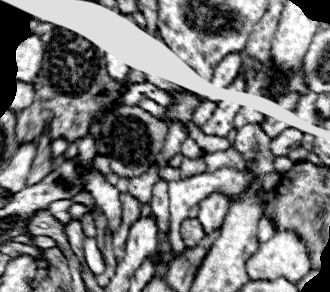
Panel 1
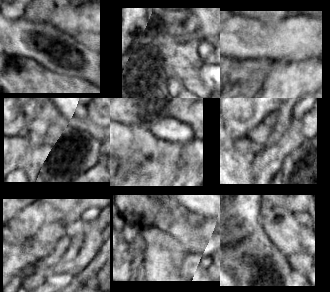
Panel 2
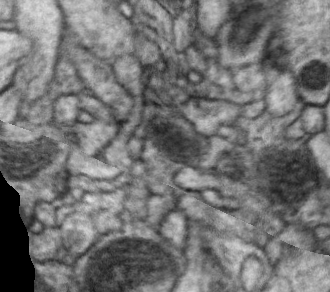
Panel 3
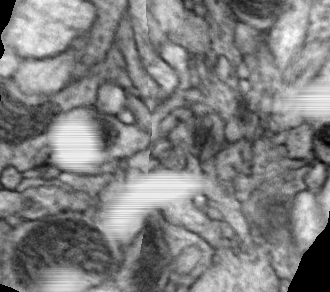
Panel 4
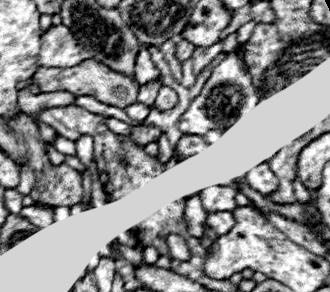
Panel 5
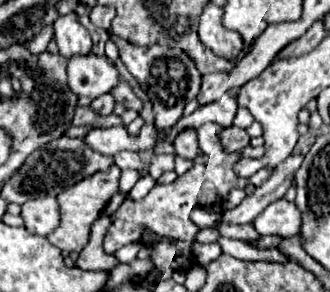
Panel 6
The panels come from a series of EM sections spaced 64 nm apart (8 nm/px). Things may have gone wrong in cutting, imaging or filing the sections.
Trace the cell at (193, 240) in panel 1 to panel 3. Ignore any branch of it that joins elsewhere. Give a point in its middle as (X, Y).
(88, 102)

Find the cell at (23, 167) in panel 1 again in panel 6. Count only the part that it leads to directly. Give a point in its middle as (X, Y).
(196, 278)

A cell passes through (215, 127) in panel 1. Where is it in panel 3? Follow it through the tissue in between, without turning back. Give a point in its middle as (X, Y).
(158, 205)

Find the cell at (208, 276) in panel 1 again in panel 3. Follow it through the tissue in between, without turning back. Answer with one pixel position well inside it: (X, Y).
(37, 14)

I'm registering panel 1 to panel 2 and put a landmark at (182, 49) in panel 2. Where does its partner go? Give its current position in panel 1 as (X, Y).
(69, 114)

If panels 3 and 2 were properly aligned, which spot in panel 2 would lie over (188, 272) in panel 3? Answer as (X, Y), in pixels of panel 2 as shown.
(131, 136)

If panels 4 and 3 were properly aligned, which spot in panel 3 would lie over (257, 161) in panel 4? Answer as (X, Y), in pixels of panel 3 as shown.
(249, 136)

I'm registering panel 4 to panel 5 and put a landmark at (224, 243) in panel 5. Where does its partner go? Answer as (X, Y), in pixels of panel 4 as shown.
(185, 41)

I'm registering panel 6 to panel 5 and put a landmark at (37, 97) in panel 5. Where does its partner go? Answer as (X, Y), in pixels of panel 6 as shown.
(85, 252)

